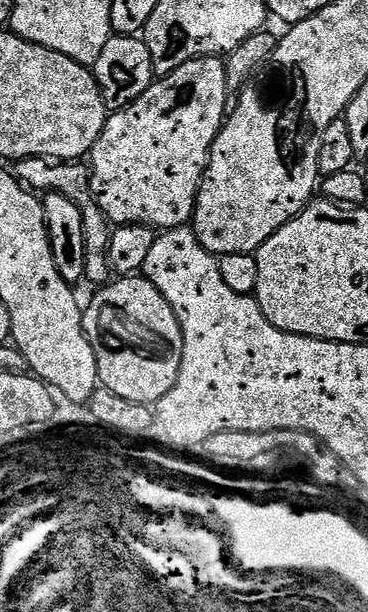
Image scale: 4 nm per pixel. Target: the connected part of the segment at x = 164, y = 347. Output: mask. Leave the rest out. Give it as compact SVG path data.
M141 274L111 279L110 283L101 285L95 292L98 293L91 298L90 305L88 303L85 305L82 313L82 325L86 331L88 342L96 354L99 385L112 390L112 394L120 394L120 398L128 398L128 402L140 402L151 406L157 404L160 398L164 398L164 394L168 394L168 390L172 390L172 386L176 386L176 378L180 374L180 362L184 350L184 338L180 330L180 322L176 318L172 306L168 306L168 298L164 298L164 294L160 294L160 290L156 290L156 286L152 286L152 282L148 282L146 277Z

